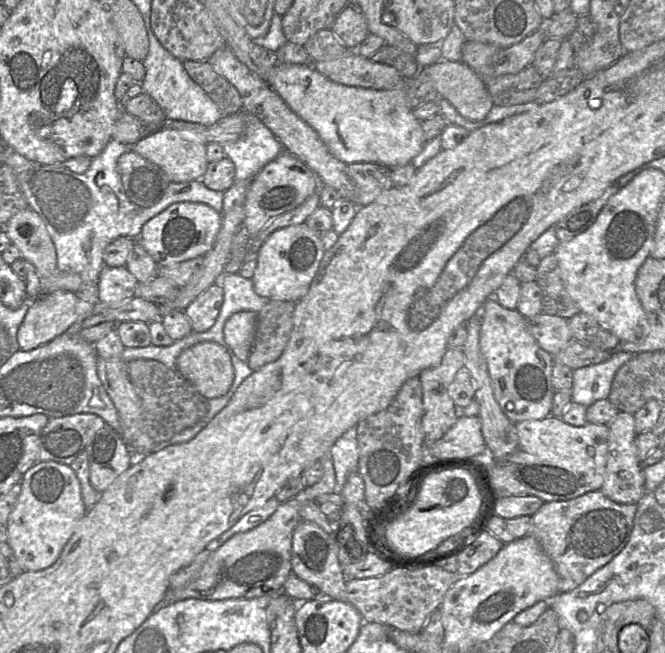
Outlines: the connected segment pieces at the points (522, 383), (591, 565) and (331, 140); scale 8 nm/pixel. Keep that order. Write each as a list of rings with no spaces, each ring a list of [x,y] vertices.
[[[495,297],[488,298],[481,309],[479,347],[491,379],[494,397],[513,423],[551,416],[554,388],[551,383],[554,356],[543,350],[527,328],[527,320],[516,309],[504,308]]]
[[[600,490],[590,491],[564,501],[544,502],[531,516],[532,534],[548,557],[552,560],[558,575],[558,592],[569,592],[581,585],[589,576],[607,564],[627,544],[632,532],[637,505],[620,504],[610,500]]]
[[[278,62],[268,71],[267,83],[347,165],[371,162],[396,168],[411,163],[426,144],[422,123],[413,114],[405,88],[377,90],[343,85],[321,74],[310,63]]]

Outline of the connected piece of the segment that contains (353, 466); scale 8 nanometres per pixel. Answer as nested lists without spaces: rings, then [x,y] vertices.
[[[349,428],[330,448],[328,455],[333,461],[337,491],[341,494],[348,476],[358,469],[359,445],[357,428]]]

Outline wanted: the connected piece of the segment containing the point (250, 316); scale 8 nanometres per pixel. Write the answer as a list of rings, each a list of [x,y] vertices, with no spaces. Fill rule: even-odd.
[[[242,311],[233,314],[225,323],[223,334],[227,346],[243,362],[248,361],[255,338],[258,313]]]

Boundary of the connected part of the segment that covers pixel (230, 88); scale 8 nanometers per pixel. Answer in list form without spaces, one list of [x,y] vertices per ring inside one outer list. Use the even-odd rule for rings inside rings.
[[[183,60],[189,76],[208,94],[224,114],[242,110],[242,99],[238,90],[206,60]]]

